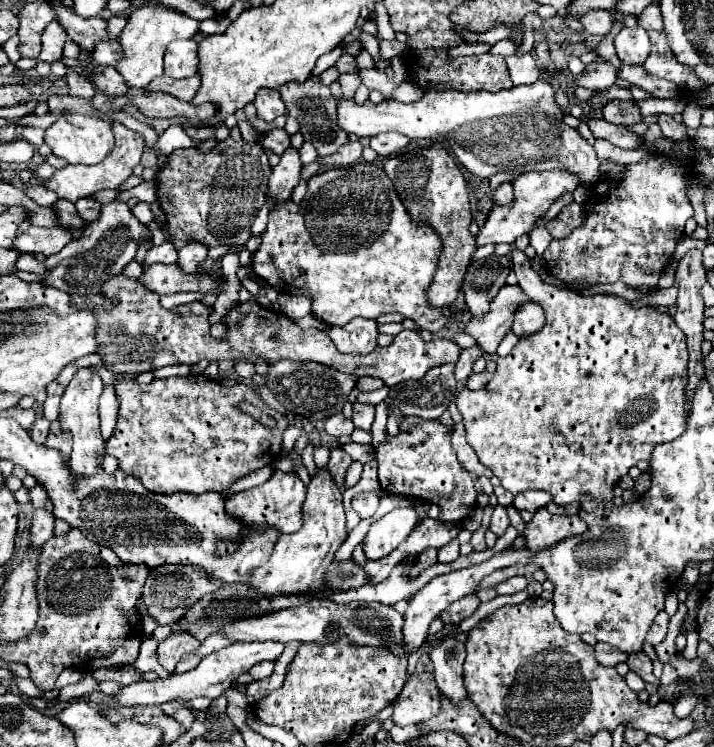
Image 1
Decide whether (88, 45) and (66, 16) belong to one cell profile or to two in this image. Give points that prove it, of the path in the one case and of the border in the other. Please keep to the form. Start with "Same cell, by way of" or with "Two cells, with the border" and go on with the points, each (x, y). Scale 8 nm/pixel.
Same cell, by way of (87, 36)

